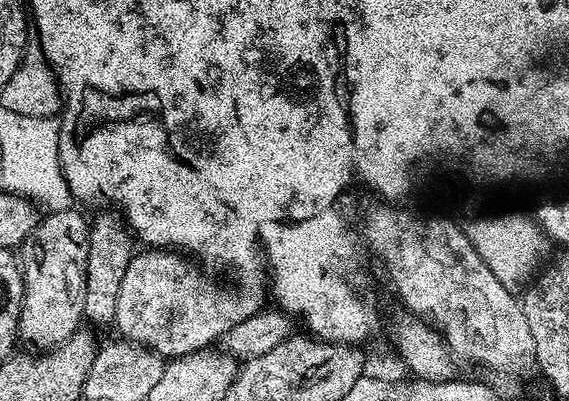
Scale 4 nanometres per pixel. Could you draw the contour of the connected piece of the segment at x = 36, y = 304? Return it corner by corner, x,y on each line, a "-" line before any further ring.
77,209
48,211
32,231
32,235
22,244
22,270
24,273
24,300
20,306
19,338
33,343
36,349
59,347
67,339
81,330
86,297
87,249
90,241
89,220

